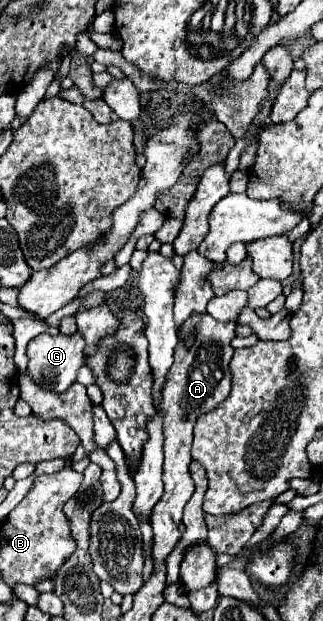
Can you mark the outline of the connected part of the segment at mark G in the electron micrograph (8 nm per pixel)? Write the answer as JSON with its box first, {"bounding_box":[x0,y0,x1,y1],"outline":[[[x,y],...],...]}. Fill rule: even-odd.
{"bounding_box":[26,333,84,391],"outline":[[[72,333],[72,335],[38,335],[28,343],[26,349],[28,355],[28,371],[32,373],[32,379],[36,379],[36,383],[42,389],[48,391],[64,391],[68,389],[74,381],[76,381],[76,373],[78,369],[84,365],[84,337],[80,333]]]}

